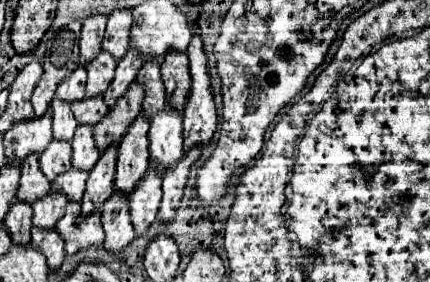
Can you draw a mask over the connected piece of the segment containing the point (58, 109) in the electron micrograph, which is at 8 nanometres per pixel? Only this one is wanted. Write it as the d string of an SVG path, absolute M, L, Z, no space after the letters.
M55 98L55 102L51 104L51 118L53 118L55 140L73 140L77 122L71 114L71 108L63 106L63 102L59 102L59 98Z

